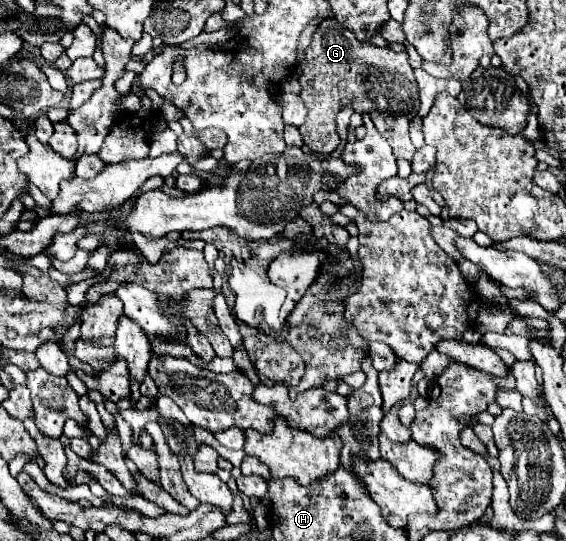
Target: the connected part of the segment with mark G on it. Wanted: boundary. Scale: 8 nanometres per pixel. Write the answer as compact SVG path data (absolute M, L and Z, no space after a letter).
M330 18L320 24L312 46L306 50L302 62L302 78L298 82L302 86L300 98L308 108L308 118L300 126L300 132L306 146L312 150L330 154L338 148L334 118L342 108L340 100L350 98L352 108L358 114L368 114L372 118L372 122L378 126L378 132L394 148L396 158L410 160L414 156L416 148L410 142L408 124L420 110L420 98L406 52L378 48L374 44L360 44L348 28L344 28L336 18Z

